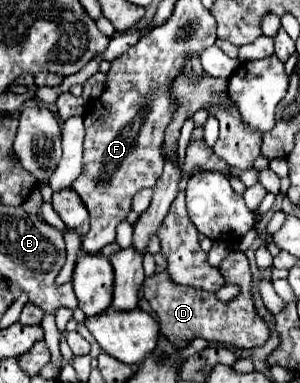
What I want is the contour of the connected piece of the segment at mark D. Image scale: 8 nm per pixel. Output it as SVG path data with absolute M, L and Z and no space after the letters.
M230 252L228 258L220 264L220 272L226 278L226 284L240 284L240 296L230 302L222 304L214 294L206 290L198 290L192 286L180 286L168 280L166 272L154 274L144 280L144 298L150 302L152 310L156 312L160 320L160 330L166 338L170 338L174 344L182 346L186 340L204 338L208 342L224 342L238 350L244 348L256 348L262 346L268 340L268 326L258 316L252 304L252 274L248 266L248 258L240 252Z

